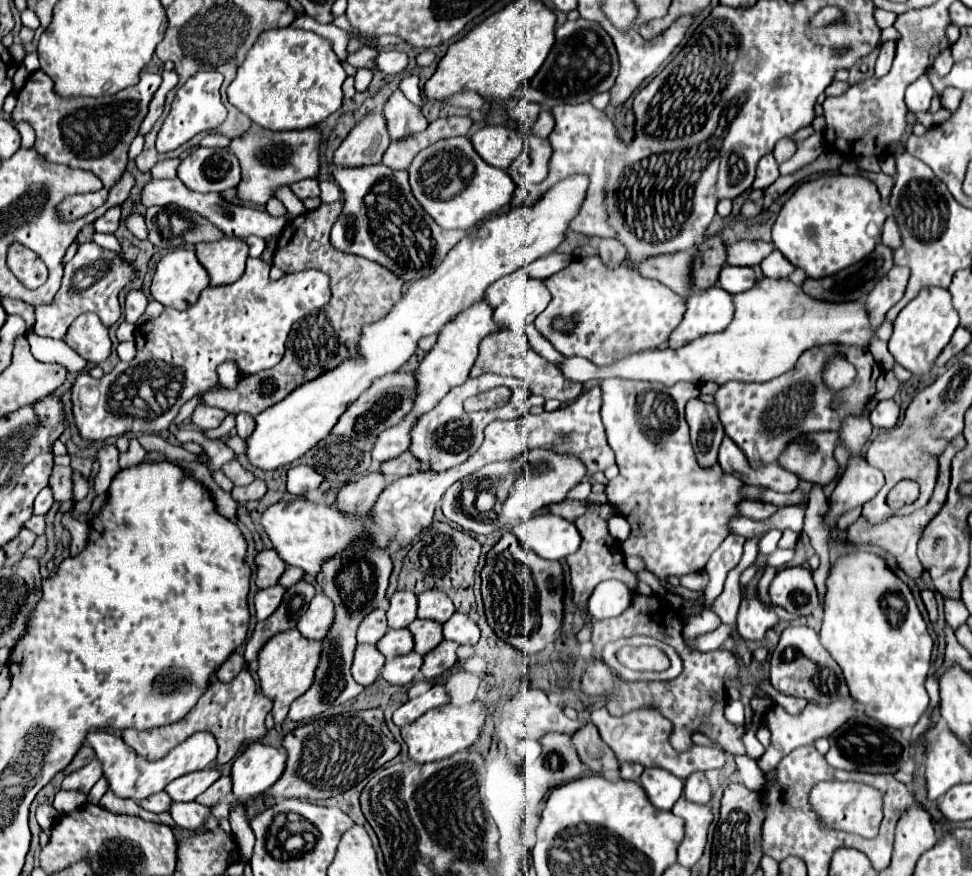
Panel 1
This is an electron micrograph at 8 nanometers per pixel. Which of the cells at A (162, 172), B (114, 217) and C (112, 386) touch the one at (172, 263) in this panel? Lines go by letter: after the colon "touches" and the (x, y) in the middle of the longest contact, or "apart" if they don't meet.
A: apart
B: apart
C: touches (192, 305)

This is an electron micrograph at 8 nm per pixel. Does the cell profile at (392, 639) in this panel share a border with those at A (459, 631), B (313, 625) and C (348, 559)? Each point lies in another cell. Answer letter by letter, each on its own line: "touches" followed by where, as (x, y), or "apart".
A: apart
B: apart
C: apart

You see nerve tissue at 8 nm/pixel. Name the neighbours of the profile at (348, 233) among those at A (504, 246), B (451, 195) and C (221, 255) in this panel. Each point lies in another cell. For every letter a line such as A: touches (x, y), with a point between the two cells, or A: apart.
A: touches (440, 261)
B: touches (426, 211)
C: apart

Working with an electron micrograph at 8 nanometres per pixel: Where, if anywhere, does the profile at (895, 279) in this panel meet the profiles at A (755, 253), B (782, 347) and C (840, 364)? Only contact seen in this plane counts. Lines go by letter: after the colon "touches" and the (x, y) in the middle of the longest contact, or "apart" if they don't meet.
A: apart
B: touches (868, 314)
C: apart

